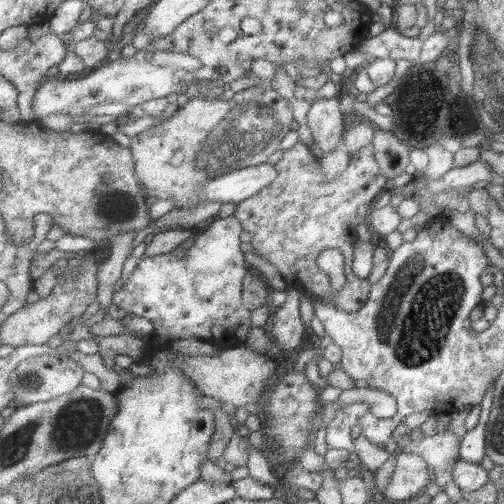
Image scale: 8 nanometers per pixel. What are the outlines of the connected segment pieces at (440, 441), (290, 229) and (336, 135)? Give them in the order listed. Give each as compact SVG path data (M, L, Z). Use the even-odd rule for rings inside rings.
M448 429L435 436L424 437L411 441L403 451L420 454L433 468L436 484L447 486L454 480L454 470L459 461L462 439L455 432Z
M299 141L285 151L283 158L275 164L279 172L277 180L259 194L238 203L232 216L240 218L244 224L244 230L253 234L250 242L254 248L253 252L273 264L289 286L297 288L303 294L331 297L337 308L345 312L357 312L369 302L372 290L372 282L368 278L359 278L353 274L353 248L355 248L355 239L359 238L357 226L369 221L369 214L373 210L375 200L383 192L391 189L390 179L381 171L380 163L377 162L373 152L373 146L357 150L357 153L351 156L351 165L347 171L342 172L341 177L335 177L333 180L324 179L325 173L321 172L319 158L315 158L313 152L303 142ZM328 248L339 249L346 256L348 281L341 292L332 290L332 278L318 265L320 254Z
M340 95L333 98L319 98L307 114L307 125L314 142L327 155L344 142L345 120L339 108Z

